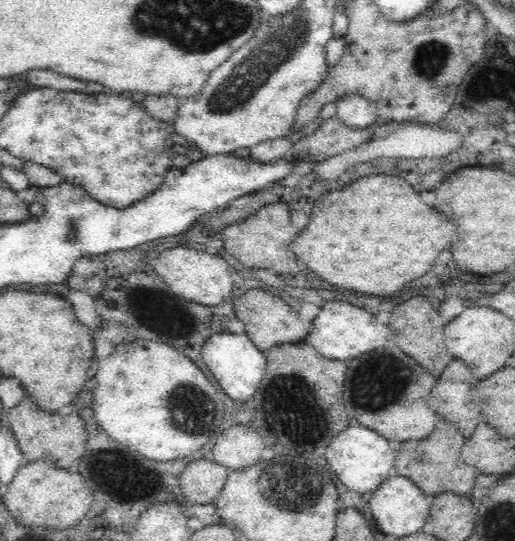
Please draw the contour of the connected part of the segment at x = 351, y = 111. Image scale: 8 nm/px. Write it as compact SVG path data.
M346 94L332 102L337 109L336 117L351 128L372 126L379 114L376 103L369 102L357 94Z

